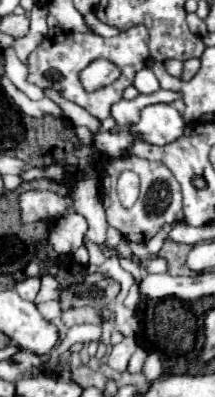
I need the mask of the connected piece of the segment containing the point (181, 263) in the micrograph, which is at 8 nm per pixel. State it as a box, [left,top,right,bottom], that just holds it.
[160,242,192,274]

